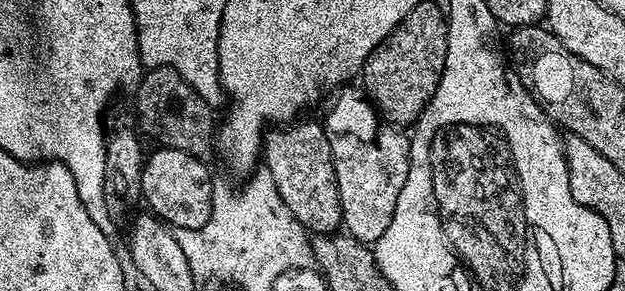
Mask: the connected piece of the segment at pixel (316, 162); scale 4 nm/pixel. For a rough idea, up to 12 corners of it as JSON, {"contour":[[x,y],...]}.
{"contour":[[295,121],[264,138],[280,197],[311,235],[343,225],[331,135]]}

